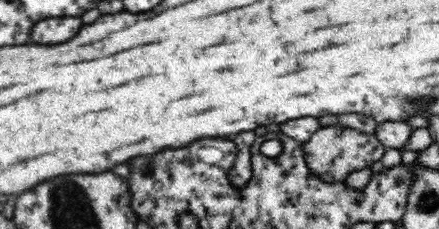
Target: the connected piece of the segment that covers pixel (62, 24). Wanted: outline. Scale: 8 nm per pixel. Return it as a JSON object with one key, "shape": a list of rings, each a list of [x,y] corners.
{"shape":[[[57,18],[57,20],[43,20],[39,24],[35,24],[33,32],[31,32],[31,40],[35,40],[37,44],[61,44],[71,40],[79,28],[83,26],[81,18]]]}

